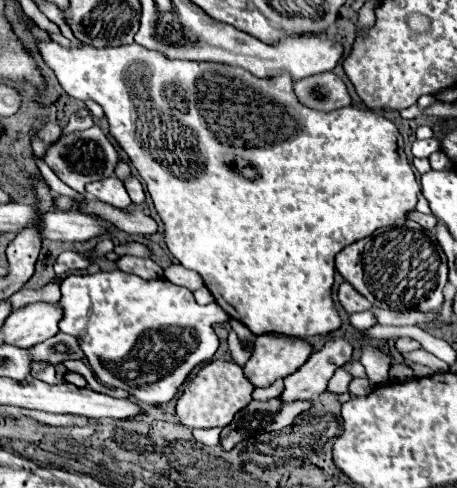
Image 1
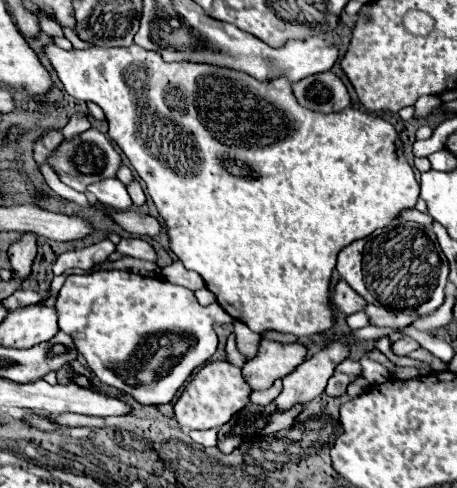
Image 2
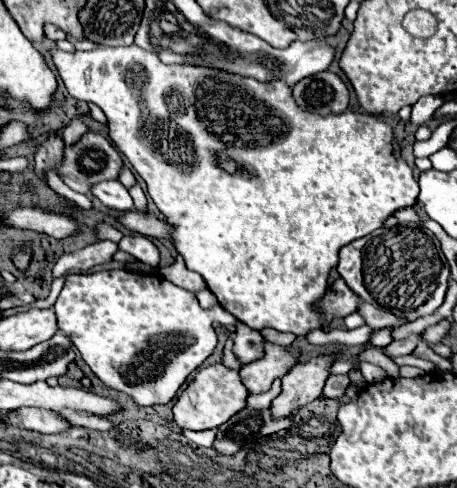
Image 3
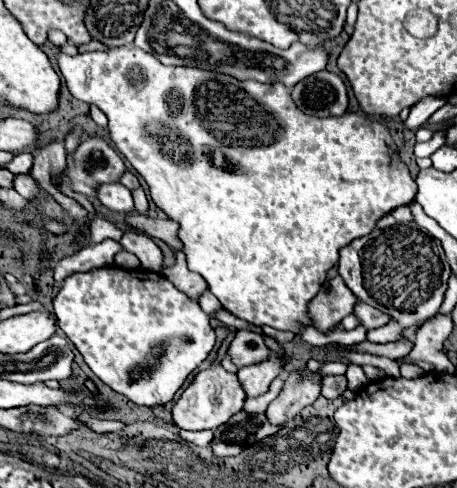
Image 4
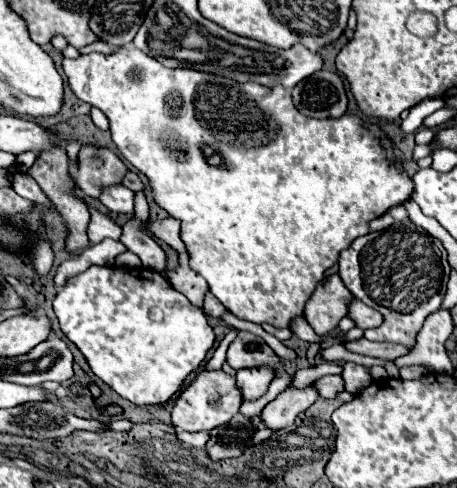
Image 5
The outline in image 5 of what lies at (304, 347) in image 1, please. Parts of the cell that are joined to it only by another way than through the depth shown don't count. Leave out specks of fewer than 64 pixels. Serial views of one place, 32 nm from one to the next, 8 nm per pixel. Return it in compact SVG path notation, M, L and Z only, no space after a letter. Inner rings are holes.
M258 366L258 368L242 368L236 372L236 380L242 388L244 400L256 400L266 394L268 384L274 380L272 366Z

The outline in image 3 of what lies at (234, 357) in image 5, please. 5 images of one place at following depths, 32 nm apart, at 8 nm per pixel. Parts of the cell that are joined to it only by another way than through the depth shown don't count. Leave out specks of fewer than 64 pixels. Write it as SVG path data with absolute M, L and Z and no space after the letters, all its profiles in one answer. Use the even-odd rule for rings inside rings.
M236 324L234 330L234 352L240 358L242 364L248 364L252 360L258 360L264 350L262 350L262 336L256 330L250 330L246 324Z

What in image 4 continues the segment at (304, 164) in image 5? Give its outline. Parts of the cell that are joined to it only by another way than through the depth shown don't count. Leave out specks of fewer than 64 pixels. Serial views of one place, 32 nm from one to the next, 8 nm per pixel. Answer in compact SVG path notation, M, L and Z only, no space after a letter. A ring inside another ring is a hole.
M120 46L120 48L108 48L108 50L84 52L84 54L78 52L76 56L58 52L56 62L58 62L60 74L66 80L70 94L82 102L96 104L108 116L110 138L116 144L118 152L124 154L126 160L134 166L134 170L146 180L154 204L170 220L178 222L180 226L178 240L182 244L182 252L186 254L188 268L192 272L198 272L208 282L210 292L220 300L224 310L232 312L240 320L246 320L248 324L272 326L276 330L290 330L294 334L300 334L304 326L312 326L308 304L322 290L328 270L338 262L340 248L348 246L356 238L362 238L364 234L370 234L376 228L376 222L386 214L390 214L394 208L408 206L414 202L416 182L410 176L408 166L402 160L398 166L398 160L392 158L392 150L388 146L390 130L374 118L346 112L348 108L346 84L342 82L340 76L328 70L318 72L316 76L308 76L306 80L300 80L300 84L292 88L292 96L290 96L290 90L280 82L260 84L256 80L238 80L234 76L192 68L192 66L164 66L154 54L148 54L138 46Z

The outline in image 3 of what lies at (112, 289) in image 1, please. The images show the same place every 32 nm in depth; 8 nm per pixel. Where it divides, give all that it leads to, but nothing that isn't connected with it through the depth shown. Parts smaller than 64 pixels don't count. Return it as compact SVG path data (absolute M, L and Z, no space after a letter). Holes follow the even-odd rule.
M102 270L94 274L69 274L60 296L54 304L58 316L58 328L74 342L90 370L110 388L128 394L136 404L156 406L168 404L178 388L186 382L192 370L216 348L214 322L224 326L236 326L238 320L218 304L204 310L196 296L184 288L174 286L162 276L140 274L130 270Z

